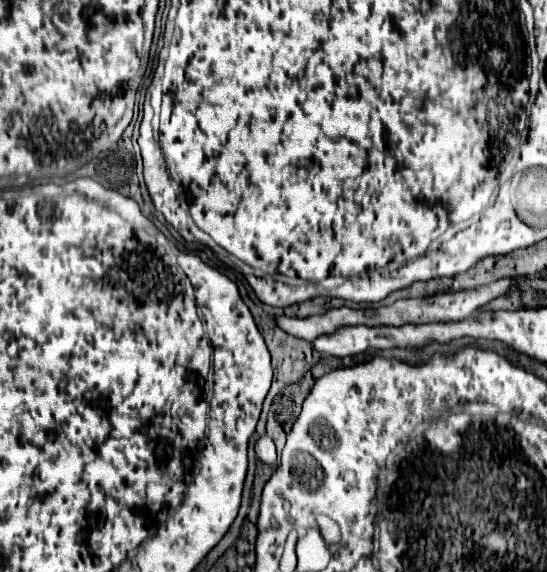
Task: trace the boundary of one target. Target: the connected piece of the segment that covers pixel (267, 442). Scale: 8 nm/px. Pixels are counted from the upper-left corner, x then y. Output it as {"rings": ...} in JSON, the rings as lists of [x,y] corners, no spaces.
{"rings":[[[263,436],[263,438],[257,442],[255,450],[257,450],[257,456],[259,456],[259,460],[261,460],[263,464],[269,464],[269,466],[273,466],[273,468],[277,466],[275,444],[273,444],[273,440],[271,440],[269,436]]]}

